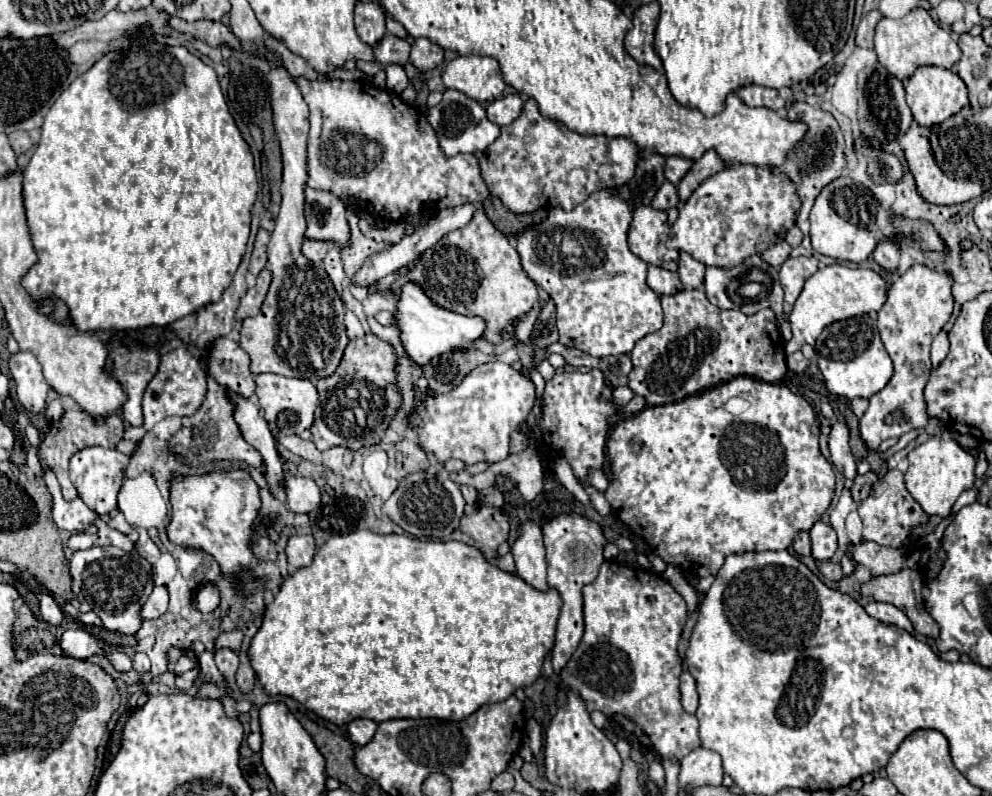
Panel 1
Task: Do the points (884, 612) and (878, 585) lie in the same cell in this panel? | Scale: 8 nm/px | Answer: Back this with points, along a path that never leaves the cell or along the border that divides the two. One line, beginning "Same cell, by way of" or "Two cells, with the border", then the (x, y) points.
Two cells, with the border (871, 600), (893, 604), (893, 606), (903, 610), (913, 623), (917, 635)

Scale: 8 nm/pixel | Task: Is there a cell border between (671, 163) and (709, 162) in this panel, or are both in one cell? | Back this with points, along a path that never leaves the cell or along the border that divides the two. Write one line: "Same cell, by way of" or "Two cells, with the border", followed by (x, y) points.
Two cells, with the border (676, 185), (681, 181), (681, 178), (683, 178), (683, 176), (685, 176), (685, 174), (691, 169), (693, 161)

